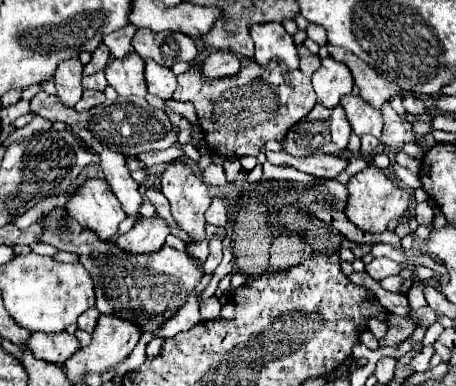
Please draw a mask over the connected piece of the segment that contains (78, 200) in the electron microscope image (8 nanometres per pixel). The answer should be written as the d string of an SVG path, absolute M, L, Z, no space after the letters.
M88 178L82 186L78 186L66 202L66 210L74 220L78 220L78 224L94 230L102 240L110 240L116 234L118 224L126 218L118 198L114 198L114 192L110 190L110 186L106 186L106 180L102 178Z

